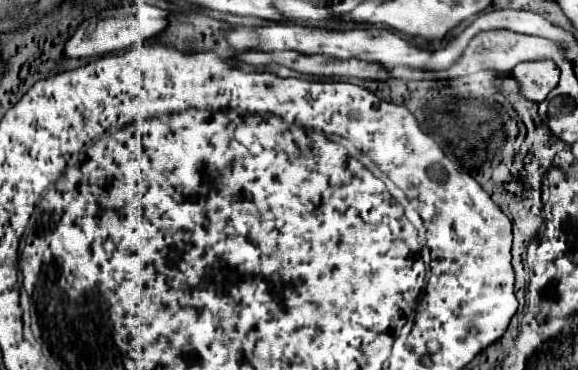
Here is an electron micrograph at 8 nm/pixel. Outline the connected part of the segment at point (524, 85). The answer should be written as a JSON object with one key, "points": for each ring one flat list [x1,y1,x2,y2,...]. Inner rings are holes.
{"points":[[550,61,536,63,520,63,510,71,510,77,516,79,520,93,534,103,540,103,558,81,558,69],[532,69,532,73,530,73]]}

